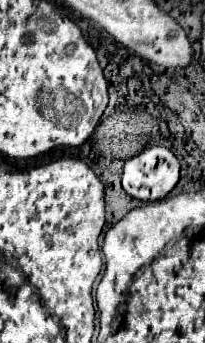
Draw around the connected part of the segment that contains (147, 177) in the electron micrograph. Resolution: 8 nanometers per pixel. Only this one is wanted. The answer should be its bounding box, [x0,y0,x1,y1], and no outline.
[122,146,178,200]

